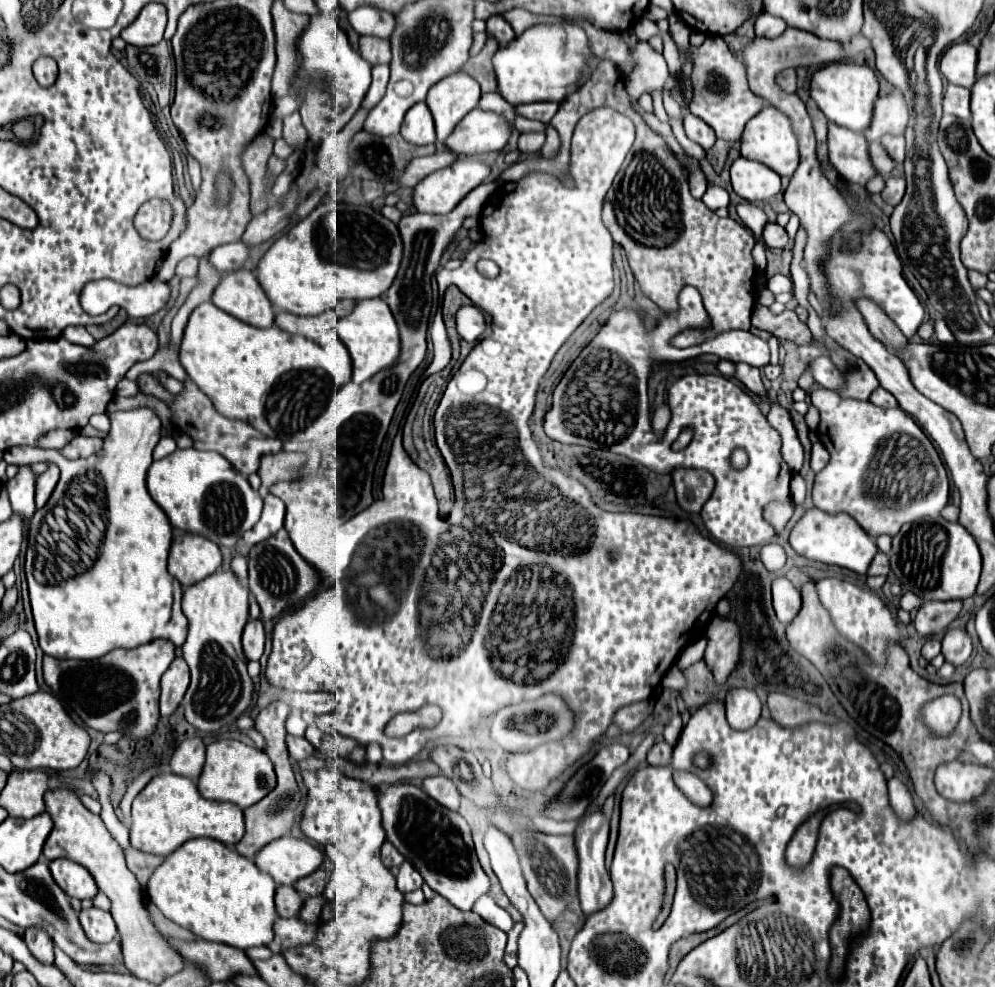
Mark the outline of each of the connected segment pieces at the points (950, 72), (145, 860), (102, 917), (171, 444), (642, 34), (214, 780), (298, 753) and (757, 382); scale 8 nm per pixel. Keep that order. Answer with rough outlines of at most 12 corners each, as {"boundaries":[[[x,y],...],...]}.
{"boundaries":[[[953,44],[939,68],[951,84],[977,80],[977,48]],[[127,850],[127,868],[145,888],[161,856]],[[93,906],[79,920],[87,938],[105,944],[115,938],[113,916]],[[171,436],[161,438],[153,450],[153,458],[169,456],[177,450]],[[641,18],[635,24],[639,40],[649,40],[659,32],[657,24]],[[239,740],[207,746],[203,798],[245,810],[275,788],[265,752]],[[287,736],[287,748],[297,762],[311,758],[315,748],[305,738]],[[735,364],[735,378],[751,392],[767,398],[759,368]]]}

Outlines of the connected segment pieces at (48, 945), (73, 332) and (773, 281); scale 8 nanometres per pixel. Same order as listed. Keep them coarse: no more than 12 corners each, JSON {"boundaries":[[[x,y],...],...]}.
{"boundaries":[[[27,928],[27,948],[41,964],[53,964],[53,940],[41,928]],[[69,326],[63,338],[71,344],[95,346],[95,338],[83,326]],[[783,274],[769,278],[767,286],[773,294],[791,292],[793,282]]]}

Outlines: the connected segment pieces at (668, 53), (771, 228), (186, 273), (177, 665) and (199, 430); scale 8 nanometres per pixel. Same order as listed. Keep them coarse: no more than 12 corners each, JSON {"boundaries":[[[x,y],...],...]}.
{"boundaries":[[[669,34],[665,40],[663,56],[669,64],[671,76],[681,78],[683,60]],[[767,224],[763,240],[769,248],[785,248],[789,236],[779,224]],[[195,256],[177,264],[175,276],[195,278],[197,260]],[[175,658],[161,678],[161,716],[169,718],[189,686],[189,668]],[[187,380],[171,406],[197,450],[225,456],[243,476],[283,444],[215,410]]]}

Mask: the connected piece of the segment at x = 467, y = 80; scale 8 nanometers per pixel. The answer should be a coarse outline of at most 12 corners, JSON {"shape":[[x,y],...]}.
{"shape":[[455,72],[427,94],[437,140],[479,104],[479,84]]}

